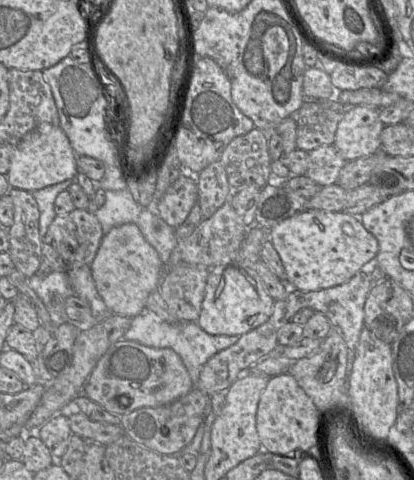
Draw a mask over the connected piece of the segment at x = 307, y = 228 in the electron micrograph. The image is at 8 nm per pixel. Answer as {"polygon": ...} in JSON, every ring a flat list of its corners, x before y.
{"polygon":[[307,209,268,231,268,238,277,251,291,289,319,291,349,281,371,261,375,261,379,245,361,223,359,216,344,212]]}

